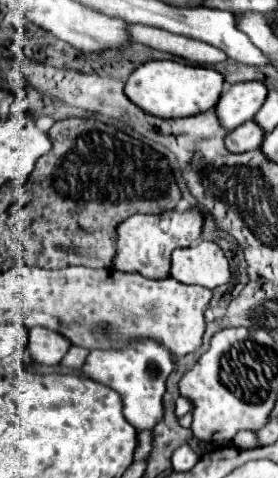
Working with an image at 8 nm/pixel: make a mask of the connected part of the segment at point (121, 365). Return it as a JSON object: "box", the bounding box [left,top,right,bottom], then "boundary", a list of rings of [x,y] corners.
{"box":[80,340,174,430],"boundary":[[[136,340],[126,350],[92,350],[80,368],[80,374],[94,378],[118,390],[124,406],[126,420],[138,430],[152,430],[164,418],[164,392],[166,392],[166,378],[174,368],[174,358],[162,346],[152,340]]]}

